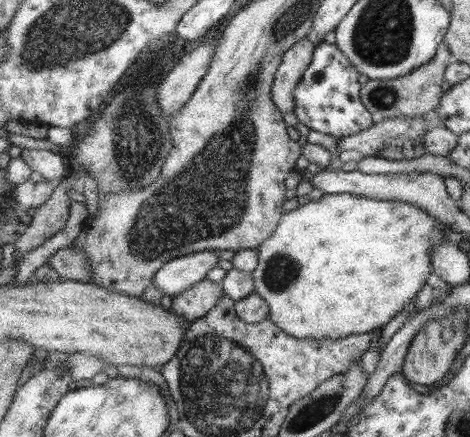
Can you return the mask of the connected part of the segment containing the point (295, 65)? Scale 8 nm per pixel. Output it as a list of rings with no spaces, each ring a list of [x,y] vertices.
[[[310,37],[300,38],[284,54],[282,63],[278,66],[271,88],[271,99],[283,113],[294,113],[294,90],[300,84],[302,76],[312,63],[316,44]]]

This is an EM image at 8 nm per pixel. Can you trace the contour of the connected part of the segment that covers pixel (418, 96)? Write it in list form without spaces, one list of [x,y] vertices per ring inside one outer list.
[[[440,43],[435,56],[410,74],[392,79],[368,79],[361,86],[360,98],[375,119],[393,119],[394,117],[420,117],[430,110],[438,108],[442,92],[442,82],[446,67],[452,62],[452,54]]]

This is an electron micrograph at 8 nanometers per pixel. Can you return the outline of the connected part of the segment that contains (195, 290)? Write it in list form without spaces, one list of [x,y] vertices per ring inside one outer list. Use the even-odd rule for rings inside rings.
[[[206,278],[191,286],[190,290],[175,296],[172,309],[184,320],[193,323],[197,318],[202,318],[222,295],[224,292],[221,284]]]

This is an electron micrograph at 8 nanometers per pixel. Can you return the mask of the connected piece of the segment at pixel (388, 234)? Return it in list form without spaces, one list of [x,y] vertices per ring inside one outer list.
[[[325,194],[323,198],[316,201],[310,201],[307,204],[302,204],[292,211],[286,211],[275,231],[270,238],[267,238],[257,248],[258,264],[251,271],[254,280],[253,292],[261,296],[268,302],[269,319],[284,330],[286,334],[294,336],[294,338],[308,338],[308,340],[338,340],[338,338],[346,338],[350,334],[364,334],[372,332],[374,329],[384,327],[398,312],[400,312],[410,299],[417,296],[417,292],[425,285],[432,272],[432,258],[430,258],[430,247],[438,241],[444,241],[444,231],[448,226],[444,226],[442,222],[434,220],[432,216],[428,216],[422,208],[412,206],[407,202],[400,201],[382,201],[379,199],[370,199],[360,197],[356,194]]]

